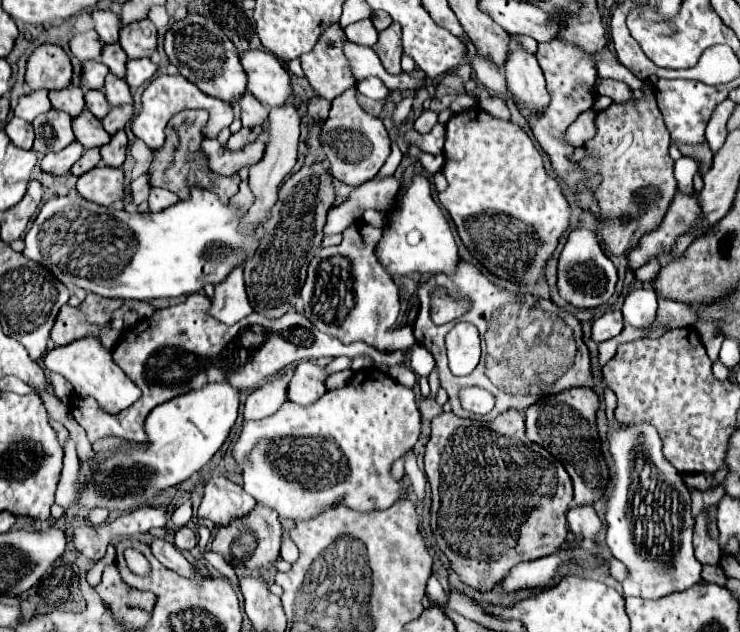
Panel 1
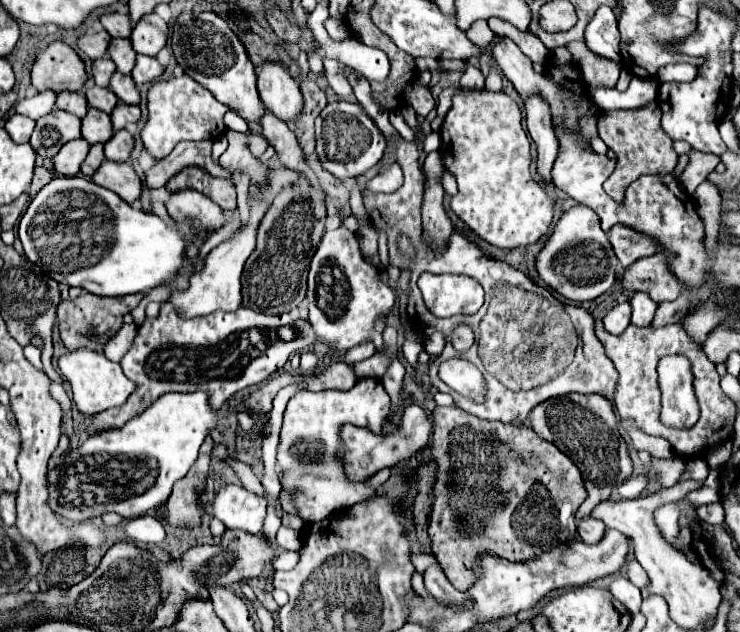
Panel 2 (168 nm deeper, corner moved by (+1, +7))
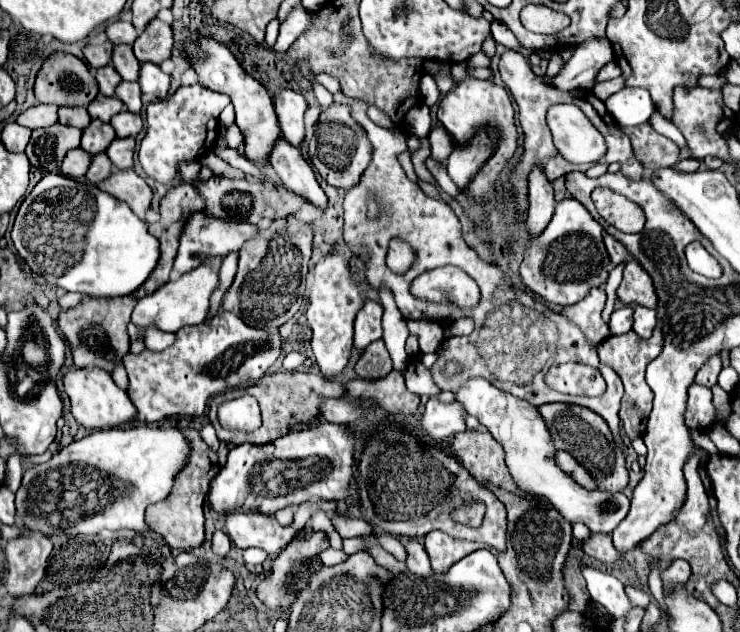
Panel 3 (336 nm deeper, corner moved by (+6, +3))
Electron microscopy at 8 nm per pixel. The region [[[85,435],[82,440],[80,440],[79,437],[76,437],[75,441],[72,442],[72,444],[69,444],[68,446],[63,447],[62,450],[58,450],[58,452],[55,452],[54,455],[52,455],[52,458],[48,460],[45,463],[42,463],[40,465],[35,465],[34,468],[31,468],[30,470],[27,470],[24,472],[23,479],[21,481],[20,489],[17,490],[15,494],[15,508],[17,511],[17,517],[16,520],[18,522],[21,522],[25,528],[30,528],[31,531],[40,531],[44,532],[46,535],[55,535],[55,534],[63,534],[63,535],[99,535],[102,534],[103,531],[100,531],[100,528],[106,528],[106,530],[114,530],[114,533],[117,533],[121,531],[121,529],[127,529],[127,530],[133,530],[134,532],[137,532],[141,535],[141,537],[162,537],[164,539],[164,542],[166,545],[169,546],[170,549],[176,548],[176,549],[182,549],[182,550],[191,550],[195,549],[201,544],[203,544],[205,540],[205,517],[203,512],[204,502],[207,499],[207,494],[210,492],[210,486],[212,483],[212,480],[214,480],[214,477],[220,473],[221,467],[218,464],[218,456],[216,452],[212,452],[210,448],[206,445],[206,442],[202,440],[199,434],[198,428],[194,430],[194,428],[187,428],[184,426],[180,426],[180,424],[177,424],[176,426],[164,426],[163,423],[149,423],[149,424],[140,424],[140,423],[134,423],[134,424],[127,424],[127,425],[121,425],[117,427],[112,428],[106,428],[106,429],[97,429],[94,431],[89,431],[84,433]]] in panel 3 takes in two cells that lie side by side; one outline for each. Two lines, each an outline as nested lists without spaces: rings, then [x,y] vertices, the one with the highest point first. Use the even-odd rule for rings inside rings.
[[[149,423],[149,424],[127,424],[106,429],[97,429],[84,433],[82,440],[76,437],[75,441],[68,446],[63,447],[62,450],[58,450],[52,455],[52,458],[45,463],[35,465],[34,468],[24,472],[23,479],[21,481],[20,489],[15,494],[15,508],[17,511],[16,520],[21,522],[25,528],[30,528],[31,531],[44,532],[46,535],[99,535],[103,531],[100,528],[106,528],[106,530],[114,530],[114,533],[121,531],[121,529],[133,530],[141,535],[141,537],[153,537],[156,535],[153,530],[150,530],[149,526],[145,522],[145,509],[150,507],[151,504],[161,502],[170,495],[171,488],[178,477],[178,473],[184,469],[185,464],[190,456],[190,444],[186,439],[182,426],[177,424],[176,426],[164,426],[163,423]]]
[[[187,428],[183,432],[190,444],[190,456],[184,469],[178,473],[171,488],[170,495],[165,500],[151,504],[145,509],[145,522],[156,537],[162,537],[170,549],[195,549],[205,540],[204,502],[210,492],[214,477],[220,473],[216,452],[212,452],[202,440],[198,428]]]

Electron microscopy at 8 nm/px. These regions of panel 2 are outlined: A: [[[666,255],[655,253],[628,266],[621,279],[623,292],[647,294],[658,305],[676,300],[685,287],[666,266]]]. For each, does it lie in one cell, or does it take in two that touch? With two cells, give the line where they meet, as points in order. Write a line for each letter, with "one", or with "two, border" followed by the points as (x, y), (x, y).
A: one

